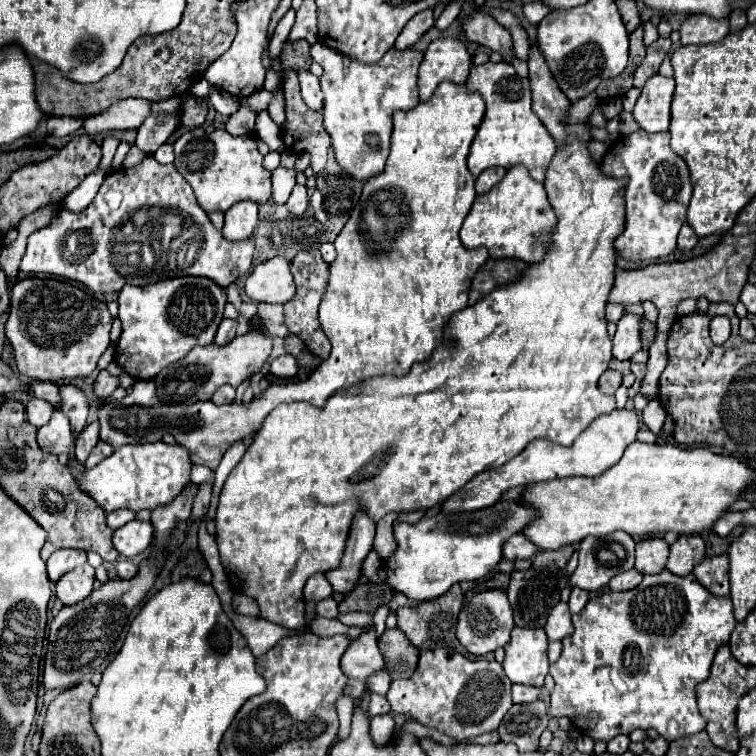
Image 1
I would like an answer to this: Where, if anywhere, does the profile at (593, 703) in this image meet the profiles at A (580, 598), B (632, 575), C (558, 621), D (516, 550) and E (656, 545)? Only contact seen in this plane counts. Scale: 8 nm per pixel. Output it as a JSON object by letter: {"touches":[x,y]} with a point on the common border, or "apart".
{"A":{"touches":[583,606]},"B":{"touches":[628,589]},"C":{"touches":[573,628]},"D":"apart","E":{"touches":[654,574]}}

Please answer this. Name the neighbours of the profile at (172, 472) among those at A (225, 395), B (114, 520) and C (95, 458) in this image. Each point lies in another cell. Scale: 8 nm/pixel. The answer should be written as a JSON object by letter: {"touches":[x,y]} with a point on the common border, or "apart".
{"A":"apart","B":{"touches":[120,509]},"C":{"touches":[101,462]}}

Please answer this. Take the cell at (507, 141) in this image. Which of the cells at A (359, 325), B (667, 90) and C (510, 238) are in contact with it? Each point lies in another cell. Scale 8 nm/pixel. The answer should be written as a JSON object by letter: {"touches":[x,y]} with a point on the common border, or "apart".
{"A":{"touches":[477,128]},"B":"apart","C":{"touches":[527,173]}}

